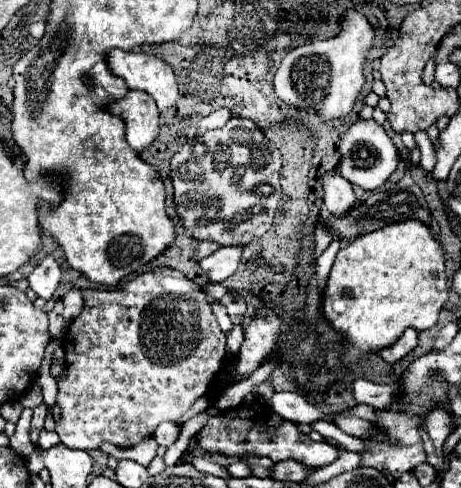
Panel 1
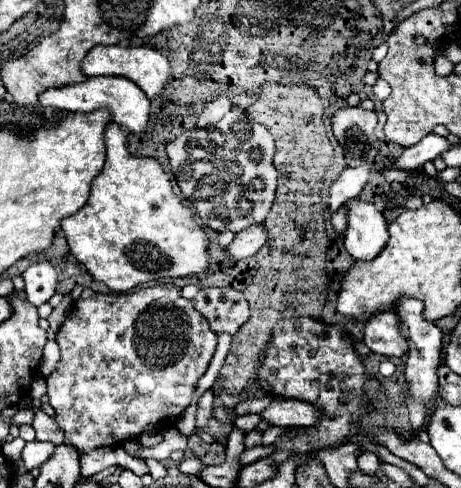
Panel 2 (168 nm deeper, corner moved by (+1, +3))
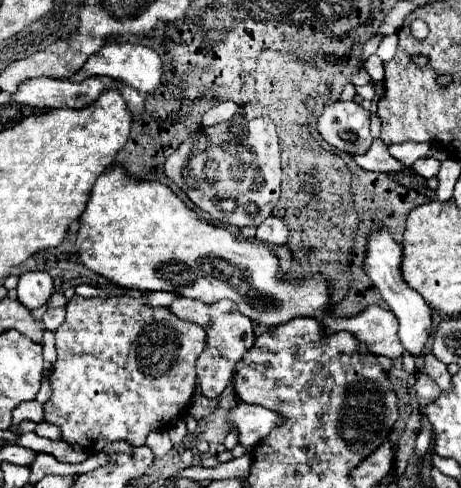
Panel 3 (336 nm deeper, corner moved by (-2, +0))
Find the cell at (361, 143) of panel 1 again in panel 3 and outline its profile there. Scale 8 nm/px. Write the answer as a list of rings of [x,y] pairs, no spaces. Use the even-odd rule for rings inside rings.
[[[336,101],[324,107],[316,129],[328,145],[346,153],[368,151],[372,143],[370,113],[354,101]]]

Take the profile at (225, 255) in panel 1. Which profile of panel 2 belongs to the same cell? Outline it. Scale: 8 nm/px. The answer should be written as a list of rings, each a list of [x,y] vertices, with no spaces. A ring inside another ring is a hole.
[[[261,224],[251,226],[251,228],[239,232],[239,234],[233,238],[233,242],[225,248],[225,254],[227,254],[227,258],[235,264],[235,262],[239,262],[239,260],[243,260],[243,258],[253,256],[253,254],[265,244],[265,240],[267,240],[265,228],[263,228]]]

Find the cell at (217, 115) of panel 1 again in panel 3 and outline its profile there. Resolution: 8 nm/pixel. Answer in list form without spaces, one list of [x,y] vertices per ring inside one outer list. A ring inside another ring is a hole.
[[[226,100],[211,107],[202,117],[202,126],[209,127],[230,120],[238,111],[238,105],[234,101]]]

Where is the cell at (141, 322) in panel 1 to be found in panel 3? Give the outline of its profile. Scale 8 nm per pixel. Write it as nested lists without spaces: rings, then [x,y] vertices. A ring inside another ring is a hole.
[[[74,295],[68,305],[66,305],[66,319],[64,323],[58,327],[56,331],[56,351],[58,351],[58,359],[54,365],[54,371],[50,373],[50,385],[52,385],[52,397],[48,403],[44,403],[44,411],[46,411],[46,421],[54,423],[62,429],[64,433],[64,441],[68,443],[76,443],[80,445],[86,453],[100,453],[106,445],[114,443],[114,441],[128,441],[134,447],[140,447],[146,443],[146,435],[152,429],[166,429],[170,427],[170,421],[174,417],[184,415],[188,401],[192,399],[192,391],[196,385],[196,369],[194,363],[198,359],[198,355],[204,351],[206,347],[206,333],[200,325],[190,323],[190,321],[182,321],[176,315],[170,313],[170,309],[166,307],[148,307],[142,303],[140,295],[122,295],[122,297],[80,297]]]

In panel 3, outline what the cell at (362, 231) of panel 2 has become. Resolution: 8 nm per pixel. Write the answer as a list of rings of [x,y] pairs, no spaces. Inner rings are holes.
[[[380,227],[378,231],[374,231],[368,241],[368,257],[364,261],[364,269],[370,275],[370,279],[374,281],[374,285],[378,287],[378,291],[380,291],[382,299],[386,301],[386,305],[390,307],[390,311],[398,317],[398,321],[400,321],[398,335],[400,335],[404,349],[418,357],[418,355],[422,355],[426,341],[430,337],[432,311],[430,311],[428,303],[422,299],[422,295],[418,295],[418,291],[414,291],[412,287],[406,287],[406,281],[402,279],[402,273],[400,273],[400,263],[402,263],[402,247],[390,237],[390,231],[386,227]]]

